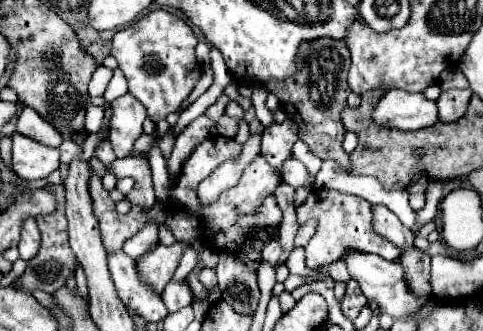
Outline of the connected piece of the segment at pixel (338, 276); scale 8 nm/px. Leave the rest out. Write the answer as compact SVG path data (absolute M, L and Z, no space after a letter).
M337 261L337 263L333 263L333 265L327 265L327 267L323 267L325 271L331 271L331 277L335 279L335 281L343 281L343 283L347 283L351 277L349 277L349 271L347 271L347 267L345 267L345 263L343 261Z

